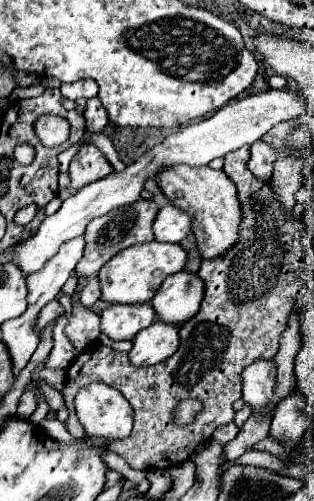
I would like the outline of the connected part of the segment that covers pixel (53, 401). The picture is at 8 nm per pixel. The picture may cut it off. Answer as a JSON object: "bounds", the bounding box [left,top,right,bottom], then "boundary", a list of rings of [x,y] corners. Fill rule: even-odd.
{"bounds":[31,380,64,411],"boundary":[[[32,380],[31,383],[43,392],[45,399],[52,410],[57,411],[62,404],[64,404],[62,393],[55,390],[47,383],[38,380]]]}

